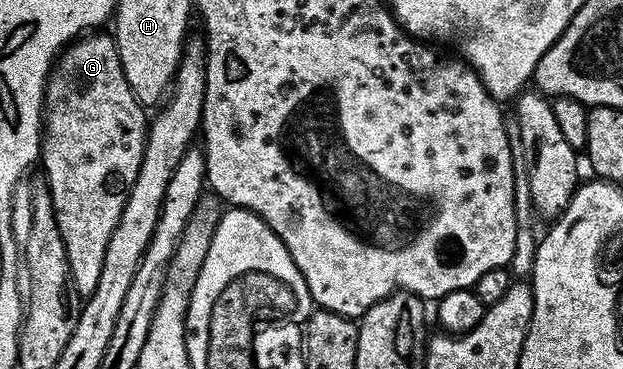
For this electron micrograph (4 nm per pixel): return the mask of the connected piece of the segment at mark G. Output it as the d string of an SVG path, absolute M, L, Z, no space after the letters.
M103 34L84 35L59 53L47 77L47 93L43 95L41 168L43 164L43 172L47 175L45 187L51 196L57 230L68 256L71 282L79 294L90 294L97 286L97 278L101 278L105 246L109 246L109 234L113 234L125 210L129 190L133 182L137 182L149 127L148 113L143 113L146 112L144 105L135 99L125 78L114 35L99 35Z

